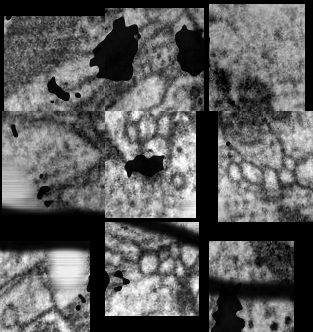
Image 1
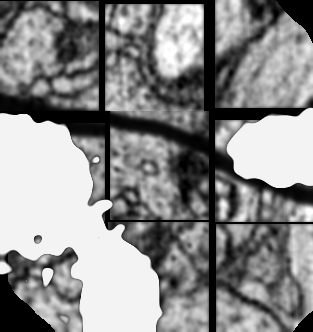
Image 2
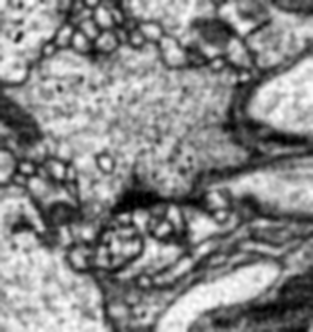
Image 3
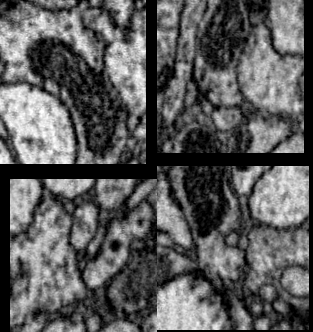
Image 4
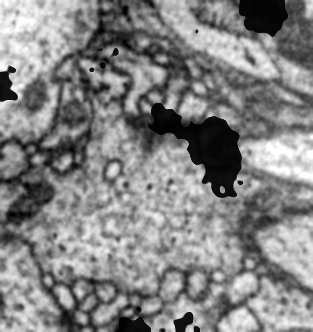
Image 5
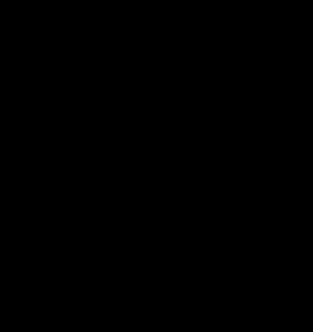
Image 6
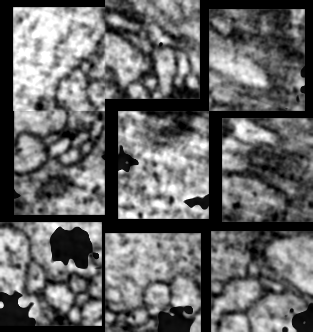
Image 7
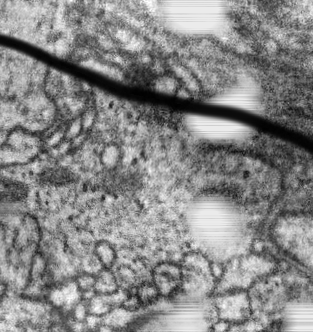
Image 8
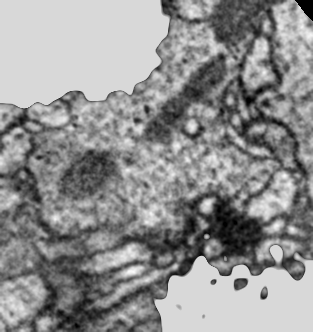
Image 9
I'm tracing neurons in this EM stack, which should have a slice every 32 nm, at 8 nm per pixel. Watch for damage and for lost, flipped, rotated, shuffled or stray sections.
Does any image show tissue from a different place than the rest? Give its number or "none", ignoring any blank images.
4

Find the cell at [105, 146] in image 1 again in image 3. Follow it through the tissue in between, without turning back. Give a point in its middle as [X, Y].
[214, 200]

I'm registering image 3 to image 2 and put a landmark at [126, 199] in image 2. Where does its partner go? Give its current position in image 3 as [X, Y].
[68, 170]

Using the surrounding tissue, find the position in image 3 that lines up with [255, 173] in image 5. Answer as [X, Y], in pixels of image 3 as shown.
[245, 168]

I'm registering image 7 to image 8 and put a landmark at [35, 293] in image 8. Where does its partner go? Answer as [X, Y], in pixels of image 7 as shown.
[29, 294]

